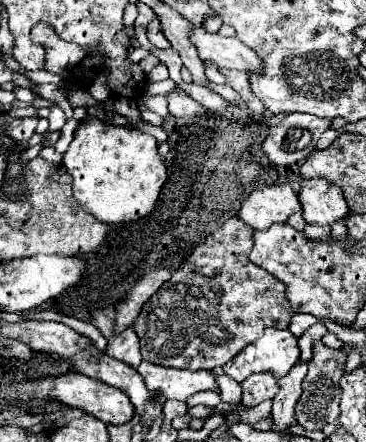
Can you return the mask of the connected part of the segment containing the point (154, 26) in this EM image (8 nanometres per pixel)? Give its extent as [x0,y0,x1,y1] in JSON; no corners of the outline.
[148,19,170,49]

